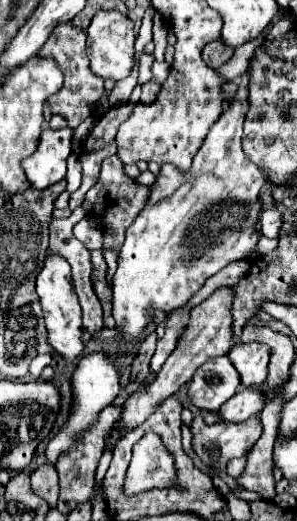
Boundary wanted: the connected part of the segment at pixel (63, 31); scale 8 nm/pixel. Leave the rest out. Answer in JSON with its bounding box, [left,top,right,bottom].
[39,22,103,128]

